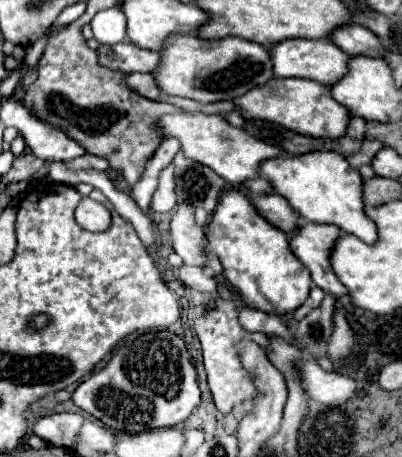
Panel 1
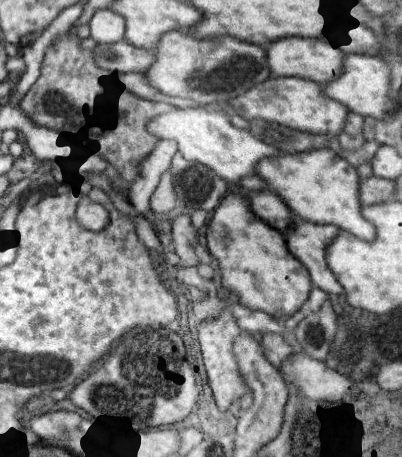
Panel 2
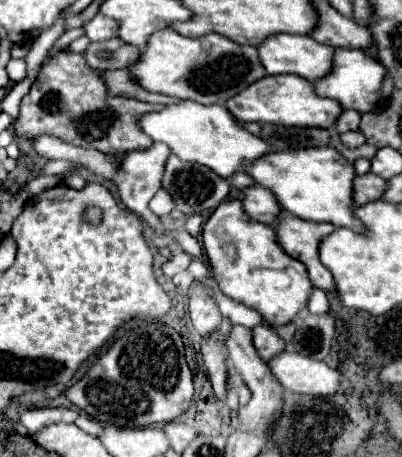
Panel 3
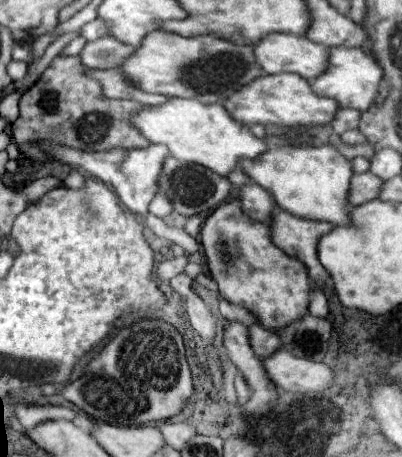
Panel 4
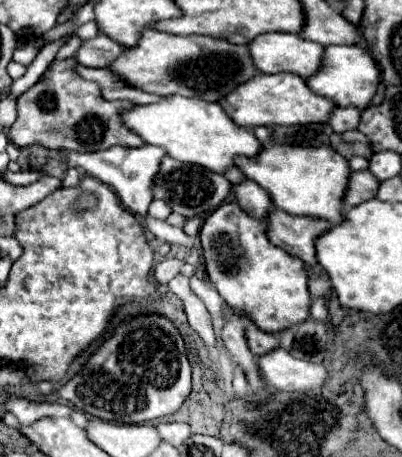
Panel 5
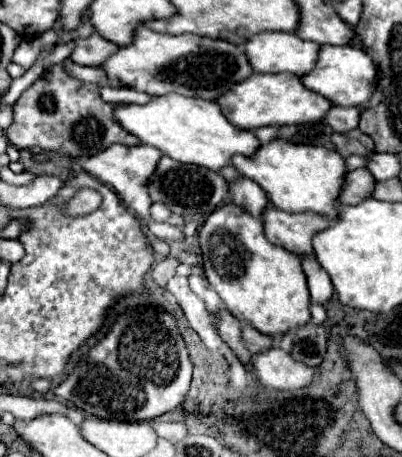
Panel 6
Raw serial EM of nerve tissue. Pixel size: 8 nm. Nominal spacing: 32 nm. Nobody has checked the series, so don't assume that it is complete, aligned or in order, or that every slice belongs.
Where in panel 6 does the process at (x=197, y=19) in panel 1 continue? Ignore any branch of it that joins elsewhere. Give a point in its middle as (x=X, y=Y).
(x=117, y=12)

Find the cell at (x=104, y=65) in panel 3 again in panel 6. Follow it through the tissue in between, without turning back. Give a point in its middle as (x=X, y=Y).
(x=88, y=51)

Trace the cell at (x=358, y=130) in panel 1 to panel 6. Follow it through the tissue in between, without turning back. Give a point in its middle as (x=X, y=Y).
(x=342, y=119)

